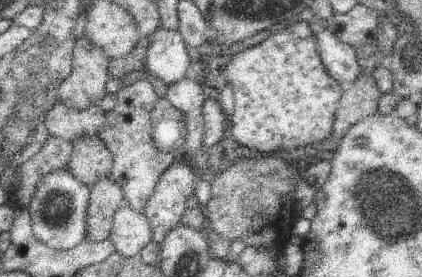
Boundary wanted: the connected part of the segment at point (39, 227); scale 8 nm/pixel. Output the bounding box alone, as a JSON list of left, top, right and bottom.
[28,166,91,251]

